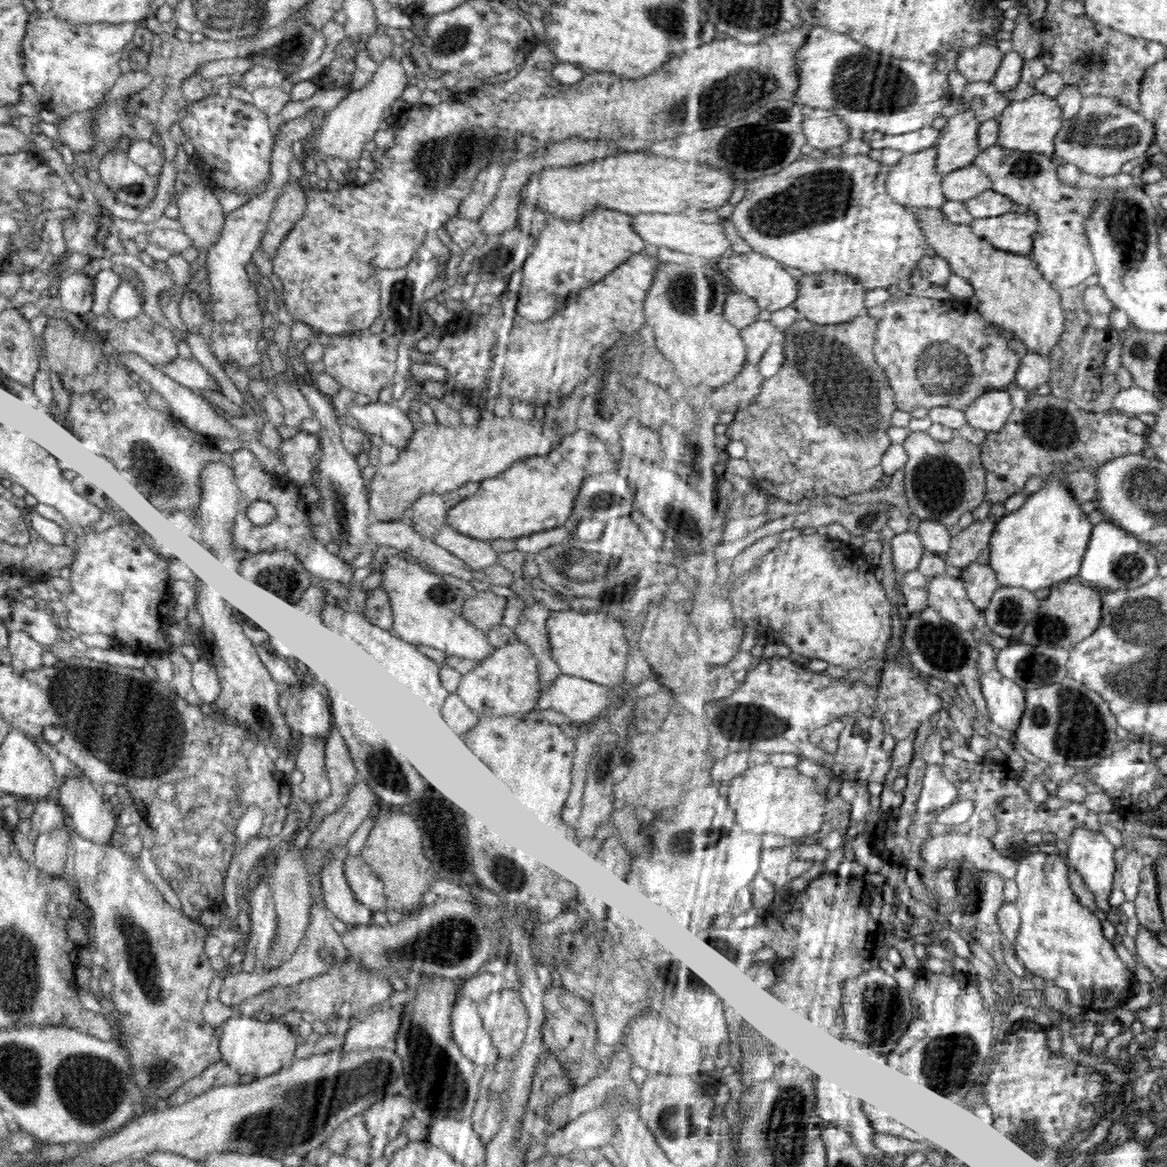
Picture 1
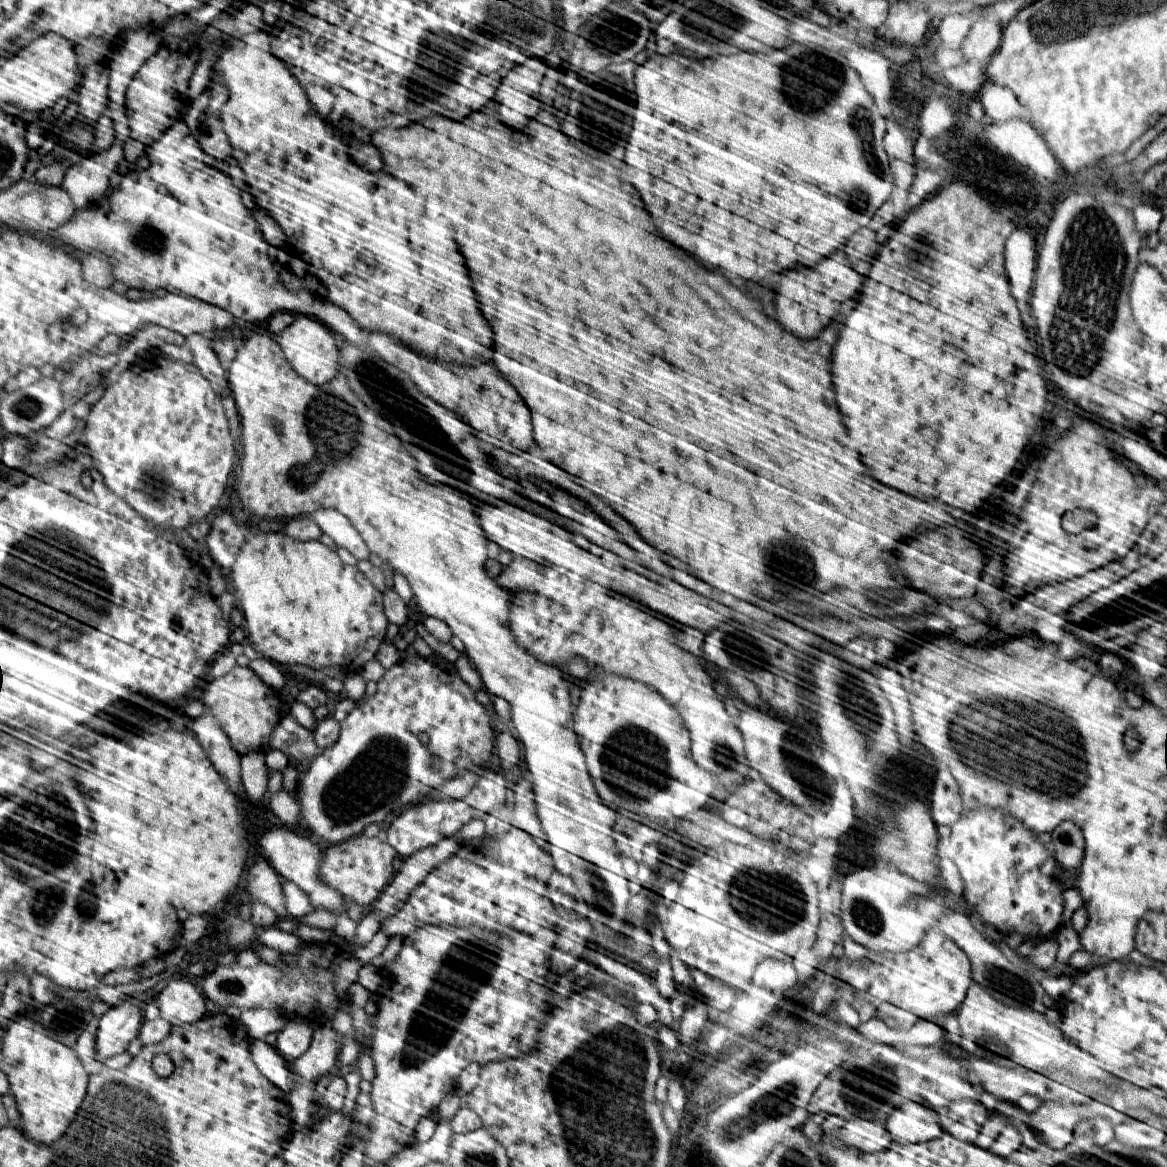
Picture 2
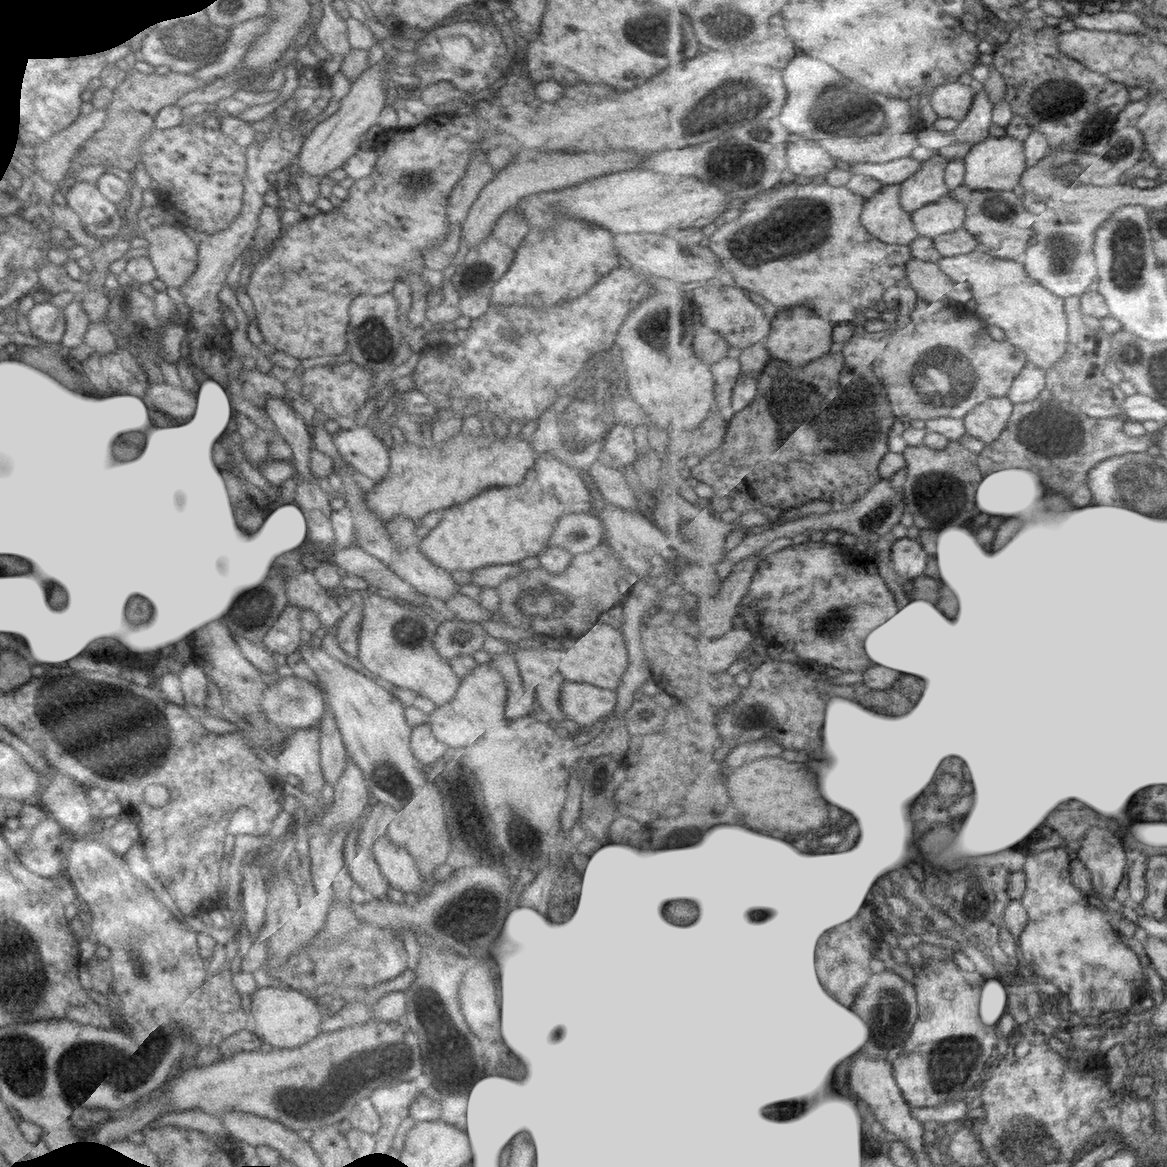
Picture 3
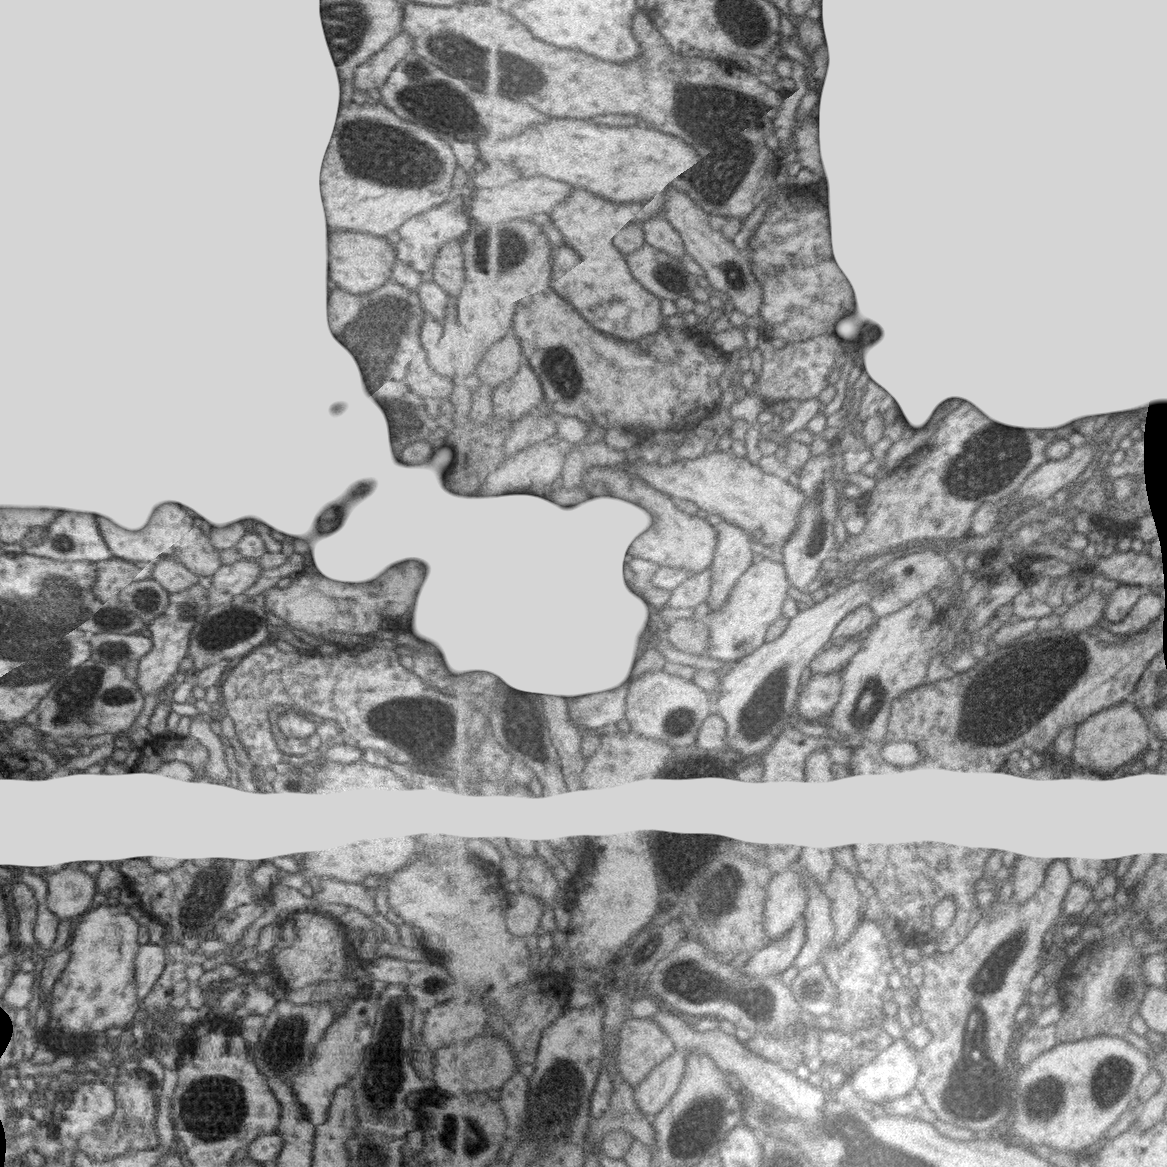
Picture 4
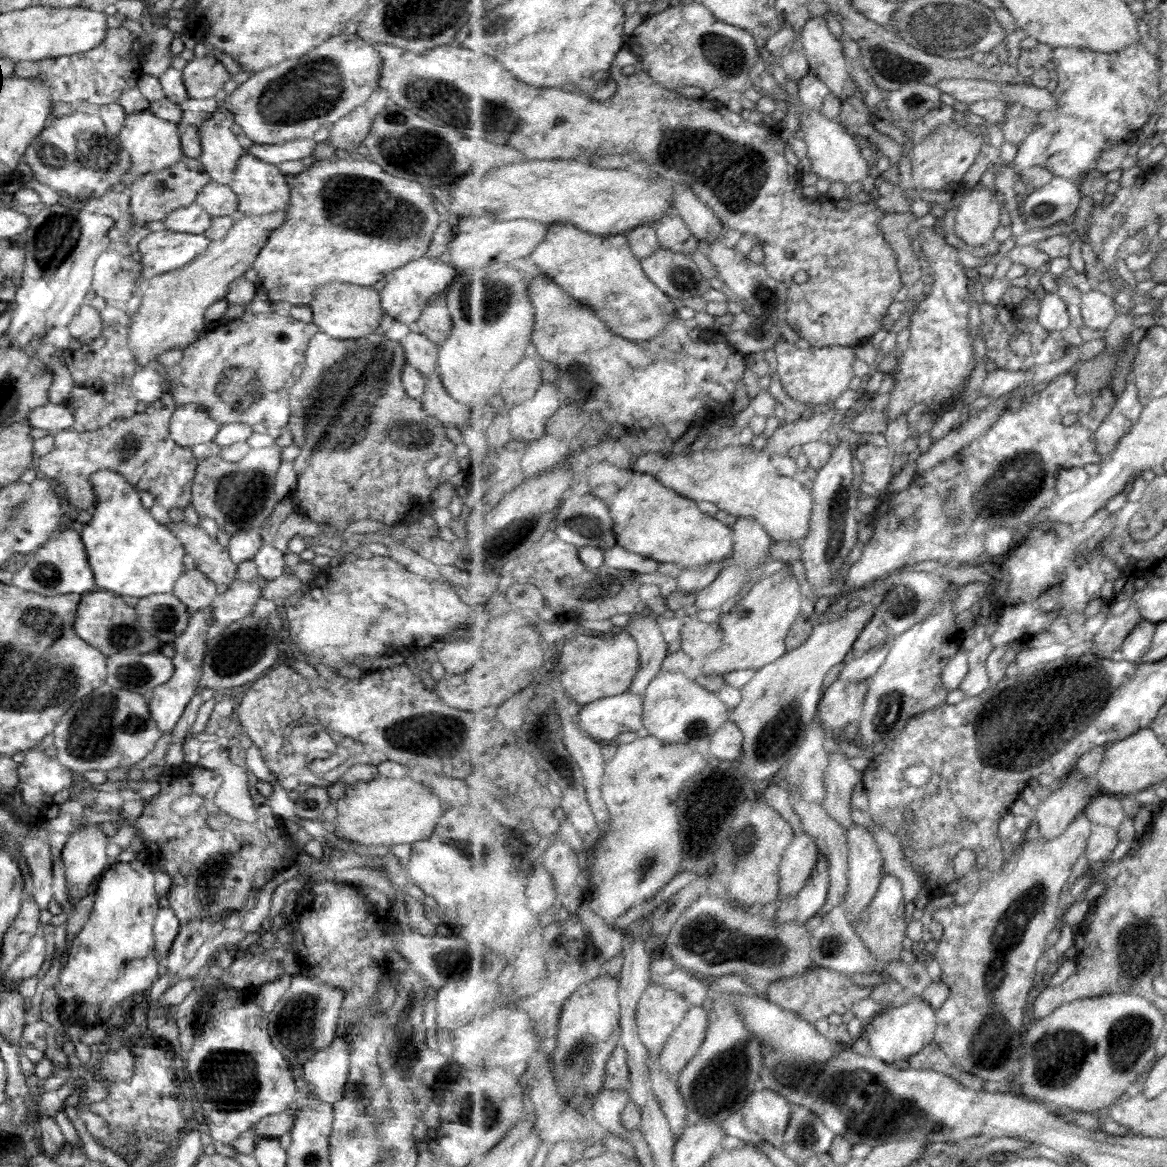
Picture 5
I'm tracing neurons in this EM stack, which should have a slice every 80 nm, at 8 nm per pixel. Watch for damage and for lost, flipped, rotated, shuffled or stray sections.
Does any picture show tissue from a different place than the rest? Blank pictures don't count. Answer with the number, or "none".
2

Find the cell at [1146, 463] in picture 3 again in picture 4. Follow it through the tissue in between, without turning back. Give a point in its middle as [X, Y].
[8, 519]

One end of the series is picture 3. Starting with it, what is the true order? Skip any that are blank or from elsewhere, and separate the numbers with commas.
3, 1, 5, 4

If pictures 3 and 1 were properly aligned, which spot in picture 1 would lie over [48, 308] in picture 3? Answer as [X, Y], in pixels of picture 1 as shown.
[75, 277]

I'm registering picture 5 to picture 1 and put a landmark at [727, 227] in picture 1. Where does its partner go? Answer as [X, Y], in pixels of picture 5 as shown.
[446, 236]

